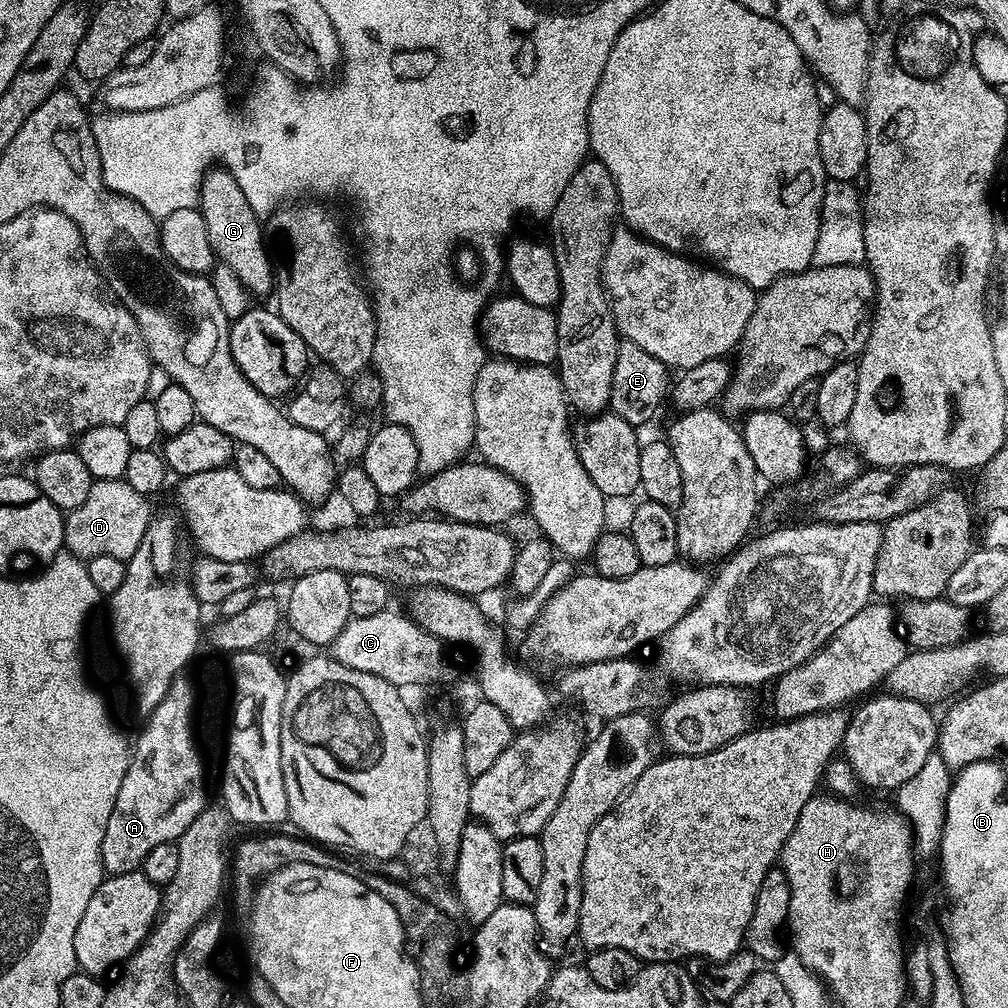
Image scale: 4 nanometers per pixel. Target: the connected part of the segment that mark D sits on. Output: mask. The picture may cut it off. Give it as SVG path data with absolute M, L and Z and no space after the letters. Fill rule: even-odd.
M93 479L86 502L64 517L64 548L87 562L99 555L113 555L127 562L142 546L142 538L154 519L149 497L138 493L125 479Z

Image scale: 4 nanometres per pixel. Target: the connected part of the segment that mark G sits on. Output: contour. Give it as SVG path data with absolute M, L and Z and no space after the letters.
M223 166L209 167L200 187L198 207L202 222L206 222L206 234L210 234L210 246L217 261L234 270L249 297L271 297L276 274L274 263L268 257L268 248L264 245L264 232L260 229L262 220L254 210L250 210L250 202L246 202L246 194L242 194L242 186L238 186L234 174Z

